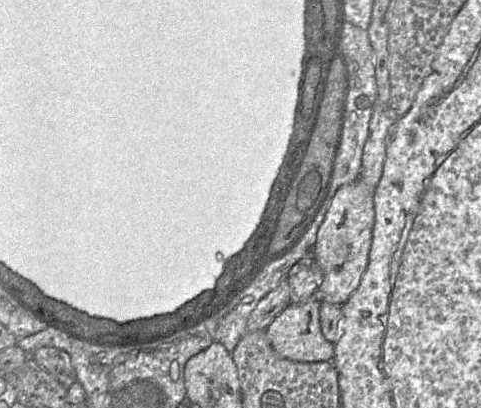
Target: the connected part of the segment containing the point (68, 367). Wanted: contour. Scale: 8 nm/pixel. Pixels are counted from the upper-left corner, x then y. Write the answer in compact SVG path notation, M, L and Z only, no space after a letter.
M40 347L33 352L31 357L41 368L66 387L71 386L77 380L71 358L64 350L55 347Z

